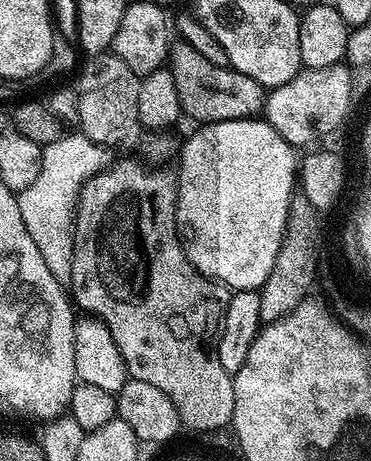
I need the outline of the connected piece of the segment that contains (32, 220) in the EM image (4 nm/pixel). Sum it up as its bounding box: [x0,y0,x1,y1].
[18,134,110,285]

